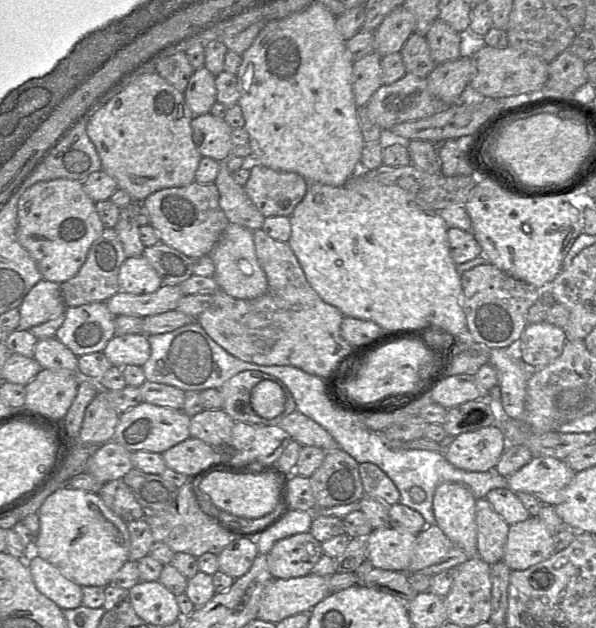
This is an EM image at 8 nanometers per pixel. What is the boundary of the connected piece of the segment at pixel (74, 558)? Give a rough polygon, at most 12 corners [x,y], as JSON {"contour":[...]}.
{"contour":[[63,485],[31,554],[104,588],[129,561],[128,523]]}

